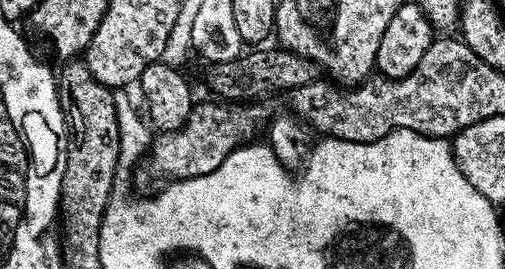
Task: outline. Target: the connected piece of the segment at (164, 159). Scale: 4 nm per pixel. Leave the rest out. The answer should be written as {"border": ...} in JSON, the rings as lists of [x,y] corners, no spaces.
{"border":[[[217,102],[218,104],[195,103],[194,109],[188,114],[188,122],[180,130],[175,132],[163,132],[153,137],[152,143],[144,159],[133,169],[134,188],[138,194],[150,194],[155,191],[157,182],[161,176],[167,176],[167,181],[188,180],[191,176],[203,176],[220,166],[228,154],[232,154],[237,148],[242,147],[244,142],[255,139],[258,131],[263,131],[267,123],[266,108],[262,102]]]}

